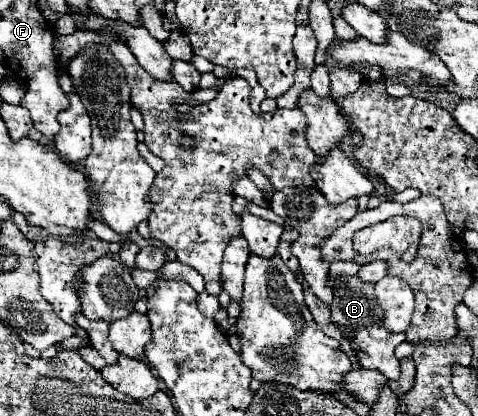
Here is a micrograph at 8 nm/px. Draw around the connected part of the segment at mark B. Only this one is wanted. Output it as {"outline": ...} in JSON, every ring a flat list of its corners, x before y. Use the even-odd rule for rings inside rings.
{"outline":[[340,275,336,281,328,277,328,287,334,291,334,301,328,305,330,321,338,325,346,339,350,339,350,349,358,357,362,369,374,369,380,371,386,379,398,379,400,361,396,359,394,349,404,341,404,333,390,333,382,325,382,307,374,297,374,285,360,281,358,275],[336,281,340,281,338,287]]}

